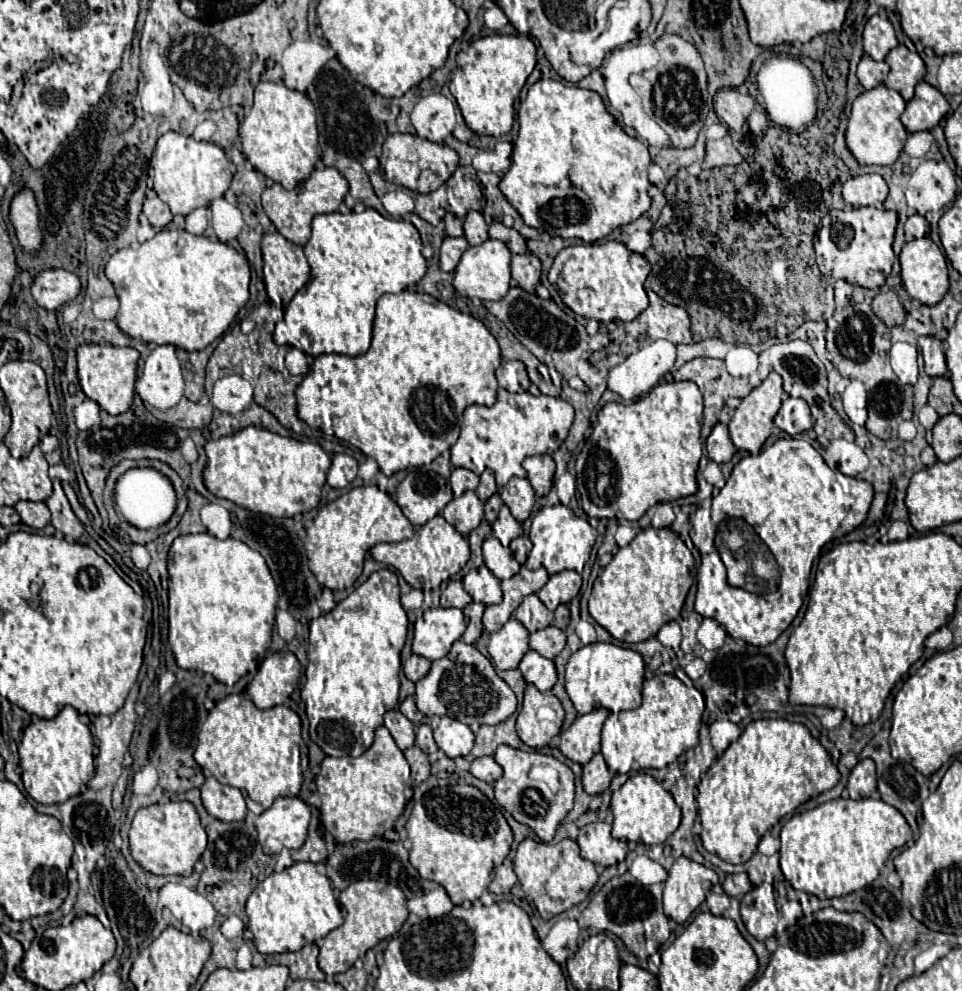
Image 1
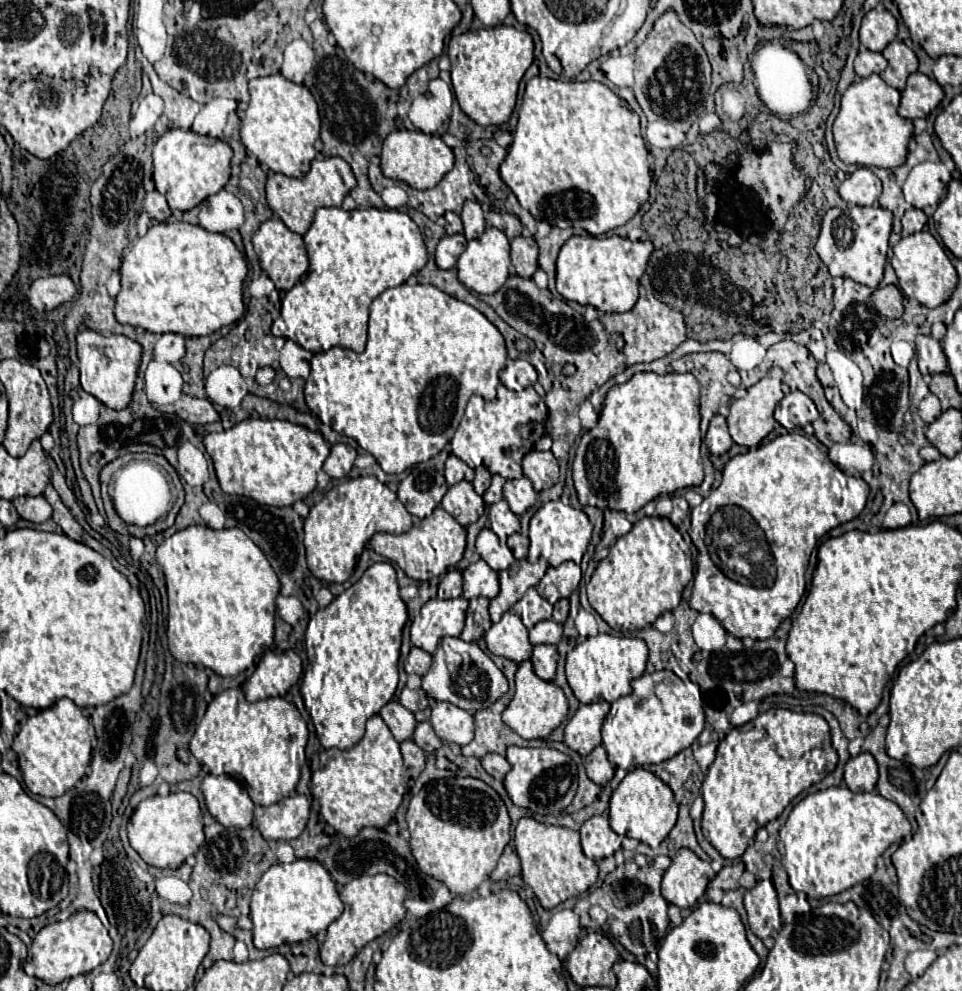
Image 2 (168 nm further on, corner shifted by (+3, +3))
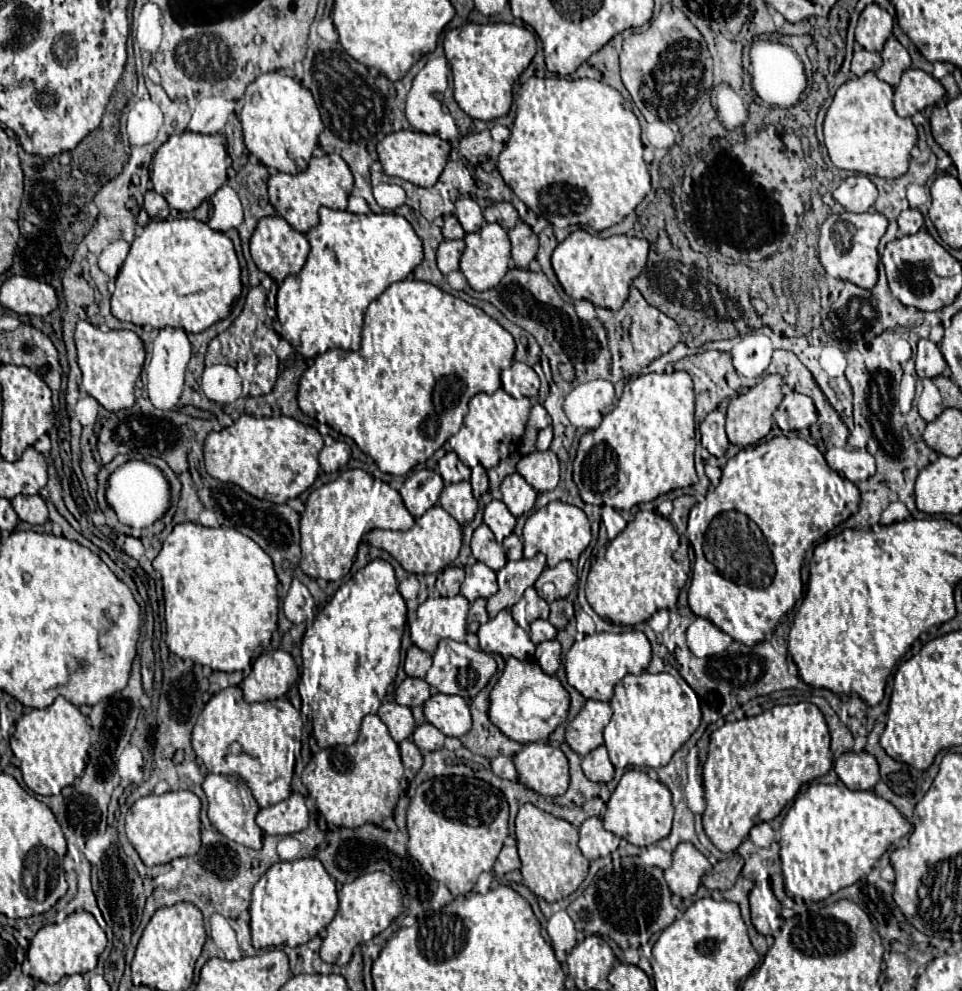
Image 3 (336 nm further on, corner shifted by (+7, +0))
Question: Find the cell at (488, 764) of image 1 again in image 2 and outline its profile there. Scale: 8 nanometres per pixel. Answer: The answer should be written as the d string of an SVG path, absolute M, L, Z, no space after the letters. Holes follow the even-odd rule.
M487 754L487 756L483 756L481 758L481 766L495 780L503 780L503 776L509 772L509 762L501 754Z

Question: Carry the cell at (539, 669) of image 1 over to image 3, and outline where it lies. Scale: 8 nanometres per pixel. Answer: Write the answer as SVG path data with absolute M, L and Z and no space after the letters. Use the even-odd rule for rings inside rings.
M551 639L551 641L539 643L537 651L535 651L535 659L547 675L555 675L555 671L561 665L561 645L559 645L559 641Z

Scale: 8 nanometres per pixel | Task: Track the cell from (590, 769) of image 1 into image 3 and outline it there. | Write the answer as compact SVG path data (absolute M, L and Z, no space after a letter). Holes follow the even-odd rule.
M603 745L583 757L583 773L595 783L609 783L613 779L613 763Z

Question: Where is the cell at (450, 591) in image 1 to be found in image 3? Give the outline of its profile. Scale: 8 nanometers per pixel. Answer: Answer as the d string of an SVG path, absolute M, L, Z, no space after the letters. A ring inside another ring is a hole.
M447 567L437 575L437 591L443 597L453 597L459 593L459 585L465 579L463 567Z

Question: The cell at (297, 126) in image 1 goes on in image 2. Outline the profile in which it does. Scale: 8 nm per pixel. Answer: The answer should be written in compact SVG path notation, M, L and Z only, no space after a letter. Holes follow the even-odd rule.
M281 74L251 80L249 92L251 102L245 110L241 126L243 146L247 148L247 152L255 154L257 160L269 170L285 174L289 178L303 178L317 154L313 144L319 138L321 118L315 98L305 86L293 84Z

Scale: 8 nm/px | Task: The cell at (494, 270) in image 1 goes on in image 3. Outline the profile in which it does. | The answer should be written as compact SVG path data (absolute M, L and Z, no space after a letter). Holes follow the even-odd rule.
M485 223L479 231L465 235L461 273L475 291L493 289L509 269L511 243L499 223Z

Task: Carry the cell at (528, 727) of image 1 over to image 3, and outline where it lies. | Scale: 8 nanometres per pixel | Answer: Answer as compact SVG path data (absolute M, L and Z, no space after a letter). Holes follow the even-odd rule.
M509 657L505 663L505 671L499 681L491 689L489 695L489 719L491 723L507 735L507 739L517 743L531 741L547 741L547 737L567 719L569 713L569 693L559 683L555 675L543 673L535 659L519 661Z

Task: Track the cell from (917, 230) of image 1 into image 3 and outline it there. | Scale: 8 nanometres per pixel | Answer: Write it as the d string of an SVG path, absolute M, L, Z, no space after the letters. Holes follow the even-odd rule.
M905 209L899 215L897 222L901 229L901 235L911 235L923 227L923 215L917 209Z

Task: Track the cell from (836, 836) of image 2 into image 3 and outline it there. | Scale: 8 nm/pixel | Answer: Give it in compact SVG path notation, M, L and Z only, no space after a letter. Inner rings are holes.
M843 783L811 785L795 797L779 829L780 859L789 897L811 903L849 887L863 879L887 847L903 839L909 829L907 819L873 791L851 791Z

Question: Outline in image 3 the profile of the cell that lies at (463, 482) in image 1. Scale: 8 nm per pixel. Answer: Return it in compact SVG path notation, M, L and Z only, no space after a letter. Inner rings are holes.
M449 451L443 459L439 459L437 469L439 469L439 475L443 477L443 481L447 485L449 483L459 483L459 481L469 481L469 473L471 473L469 467L463 465L453 451Z

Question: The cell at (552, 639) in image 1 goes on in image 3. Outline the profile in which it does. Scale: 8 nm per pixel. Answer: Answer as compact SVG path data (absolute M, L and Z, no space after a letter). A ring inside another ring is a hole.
M537 619L531 623L531 631L529 631L529 637L531 641L537 645L537 643L543 643L543 641L549 641L549 639L555 639L557 635L557 629L549 623L549 621L543 621L543 619Z

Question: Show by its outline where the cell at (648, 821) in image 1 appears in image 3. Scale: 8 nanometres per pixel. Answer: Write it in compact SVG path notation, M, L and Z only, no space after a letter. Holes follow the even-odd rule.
M629 769L621 777L617 789L611 793L611 799L607 801L603 827L637 847L647 847L669 835L671 819L673 819L673 803L669 789L663 783L651 779L645 771Z

